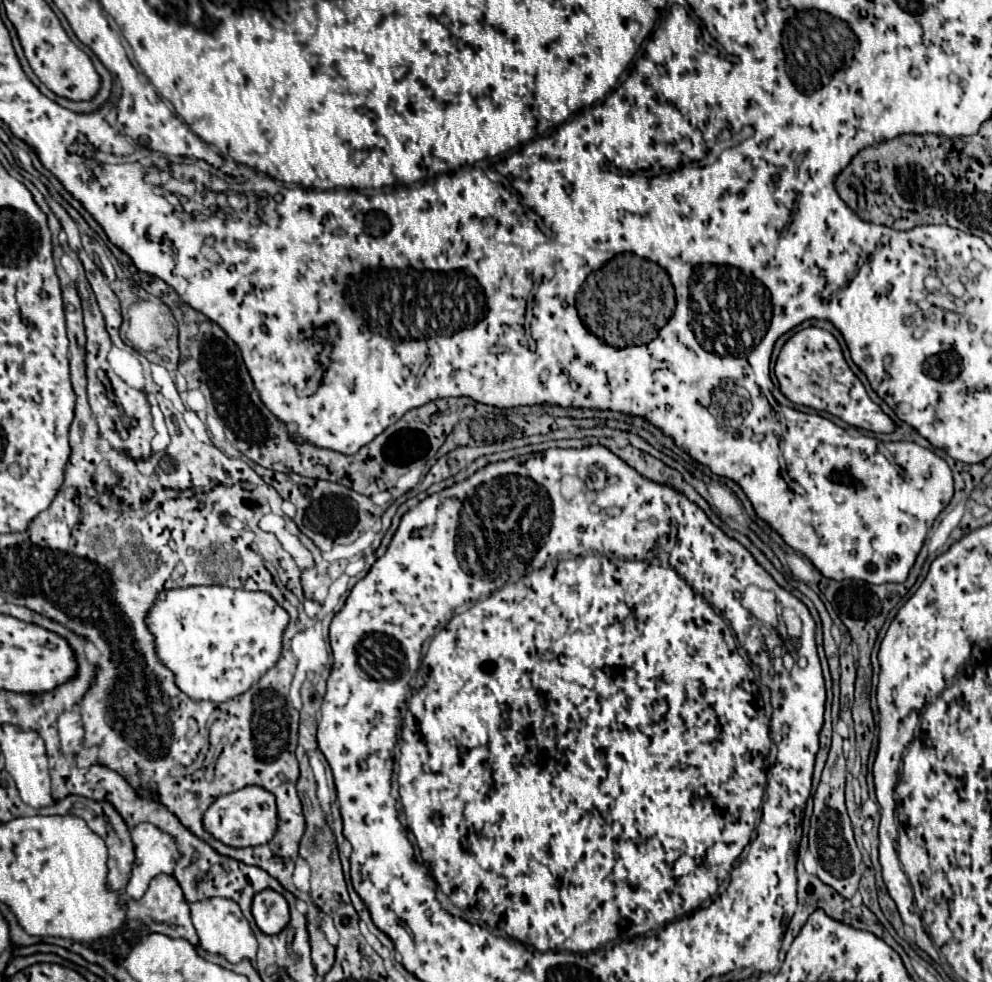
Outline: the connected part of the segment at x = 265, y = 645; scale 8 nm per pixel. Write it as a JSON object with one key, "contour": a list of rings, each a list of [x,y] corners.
{"contour":[[[186,586],[164,590],[146,612],[146,626],[154,636],[158,660],[174,674],[176,686],[192,700],[226,702],[246,692],[258,678],[276,664],[282,648],[282,632],[288,614],[266,592],[232,590],[226,586]]]}

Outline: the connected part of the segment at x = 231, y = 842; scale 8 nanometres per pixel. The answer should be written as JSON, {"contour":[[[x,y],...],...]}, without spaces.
{"contour":[[[246,786],[238,792],[220,796],[210,804],[210,808],[204,812],[204,828],[210,832],[216,840],[220,840],[226,846],[232,848],[248,848],[248,846],[260,846],[272,840],[276,832],[276,802],[270,792],[258,786]]]}

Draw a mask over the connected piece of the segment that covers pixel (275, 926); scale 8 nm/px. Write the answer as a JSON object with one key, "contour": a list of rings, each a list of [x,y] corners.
{"contour":[[[262,890],[254,896],[252,916],[264,934],[278,934],[290,920],[288,902],[274,890]]]}

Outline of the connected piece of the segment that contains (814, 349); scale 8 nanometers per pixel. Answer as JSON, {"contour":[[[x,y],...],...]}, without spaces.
{"contour":[[[822,328],[800,330],[784,344],[776,362],[776,378],[780,382],[782,394],[794,404],[802,404],[814,410],[826,410],[842,418],[850,426],[864,428],[870,432],[890,434],[896,430],[894,420],[870,400],[864,390],[864,384],[846,364],[838,340]]]}

